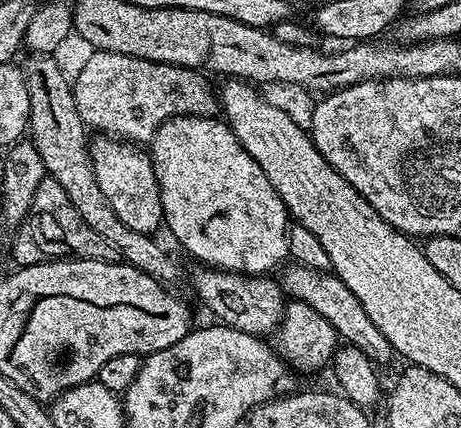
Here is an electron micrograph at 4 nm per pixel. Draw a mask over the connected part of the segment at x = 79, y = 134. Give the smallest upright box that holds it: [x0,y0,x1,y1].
[23,55,181,286]

